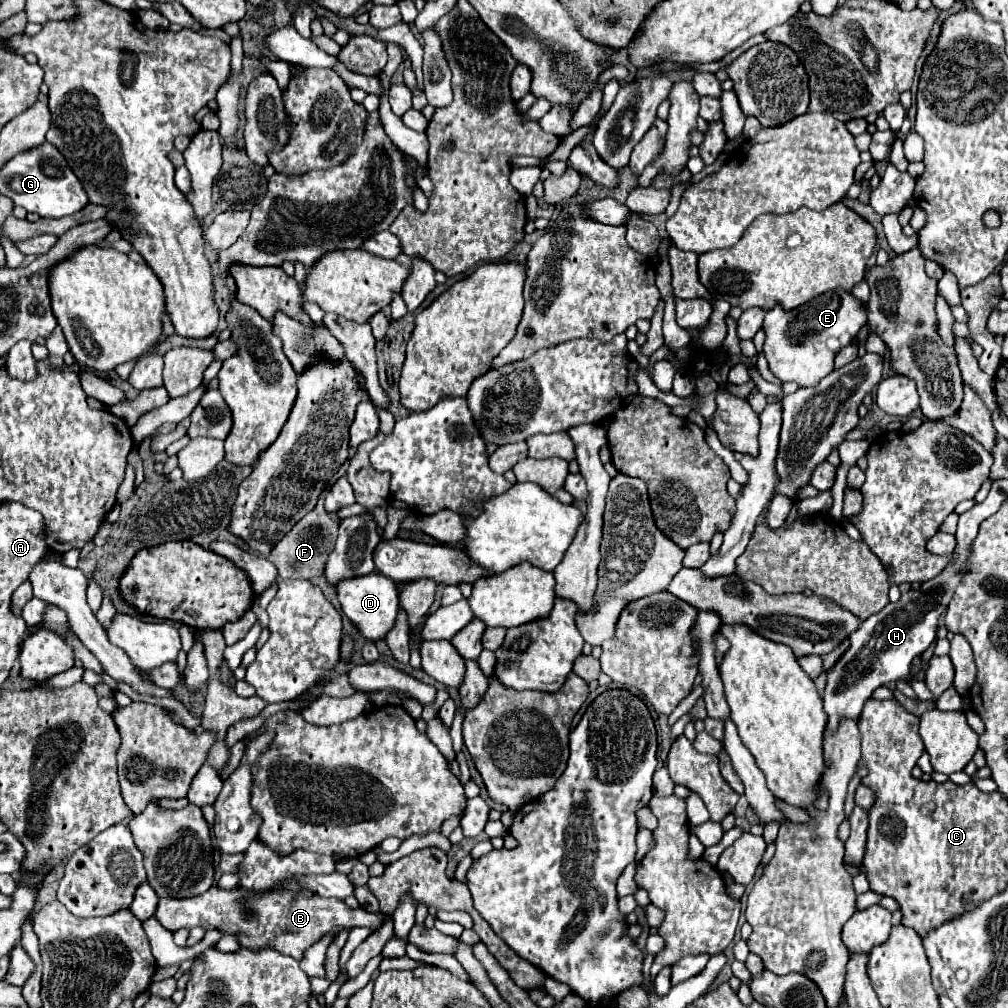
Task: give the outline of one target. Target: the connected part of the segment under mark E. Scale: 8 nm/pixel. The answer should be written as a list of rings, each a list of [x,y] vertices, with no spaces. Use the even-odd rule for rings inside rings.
[[[843,290],[825,292],[793,310],[785,310],[781,306],[771,308],[763,322],[767,336],[763,352],[771,372],[781,382],[795,382],[799,388],[817,386],[829,372],[835,370],[833,360],[837,352],[855,340],[865,320],[867,316],[863,304]]]

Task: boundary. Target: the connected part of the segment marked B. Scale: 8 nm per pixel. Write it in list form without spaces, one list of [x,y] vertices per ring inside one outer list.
[[[211,886],[205,894],[197,898],[185,898],[185,900],[159,900],[155,918],[171,932],[179,928],[193,928],[193,926],[205,926],[221,928],[227,934],[237,934],[241,944],[245,948],[275,948],[281,954],[293,956],[295,960],[301,960],[303,952],[315,944],[323,934],[327,932],[339,932],[341,928],[355,928],[355,926],[367,926],[367,928],[379,928],[381,920],[377,914],[357,908],[351,910],[341,900],[333,898],[299,898],[295,892],[267,892],[267,894],[247,894],[239,888],[233,890],[221,890],[217,886]]]

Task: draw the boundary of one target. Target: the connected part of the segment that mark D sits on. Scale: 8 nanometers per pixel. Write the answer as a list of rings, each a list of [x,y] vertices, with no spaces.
[[[371,572],[369,576],[339,580],[335,590],[337,590],[337,598],[339,598],[343,614],[353,624],[357,624],[357,628],[363,632],[365,638],[369,638],[369,640],[385,638],[385,634],[393,626],[397,610],[399,610],[399,592],[397,592],[397,586],[395,586],[393,580],[389,580],[383,574]]]

